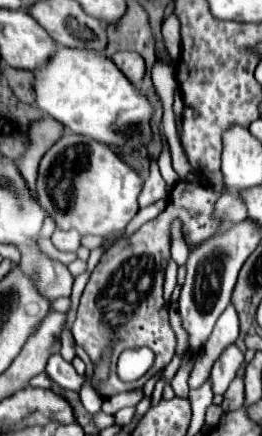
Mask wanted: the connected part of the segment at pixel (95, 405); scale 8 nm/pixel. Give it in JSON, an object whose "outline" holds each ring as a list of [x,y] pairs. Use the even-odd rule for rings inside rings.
{"outline":[[[85,385],[85,387],[81,389],[79,397],[81,397],[81,401],[83,401],[85,409],[87,409],[91,415],[95,415],[95,413],[99,413],[99,411],[101,411],[101,403],[103,403],[103,399],[93,391],[93,387],[91,387],[91,385]]]}

